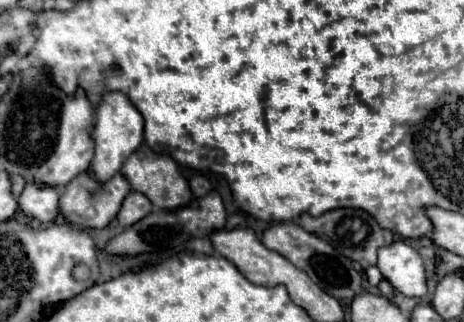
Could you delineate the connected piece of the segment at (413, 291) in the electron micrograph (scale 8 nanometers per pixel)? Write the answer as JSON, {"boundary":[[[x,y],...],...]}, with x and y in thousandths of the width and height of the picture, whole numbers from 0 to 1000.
{"boundary":[[[858,745],[819,770],[815,832],[841,888],[862,913],[897,925],[918,913],[918,839],[905,789],[888,764]]]}

